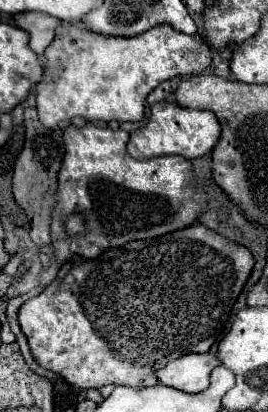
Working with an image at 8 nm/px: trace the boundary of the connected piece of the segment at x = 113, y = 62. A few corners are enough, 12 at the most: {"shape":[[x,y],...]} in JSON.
{"shape":[[63,22],[37,84],[43,126],[139,122],[211,46],[169,24],[111,38]]}

